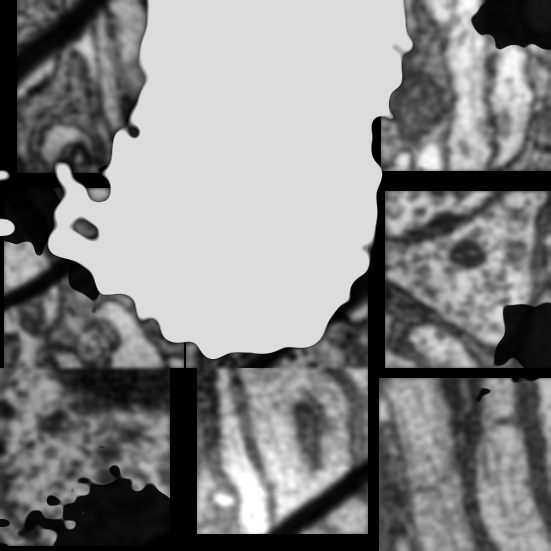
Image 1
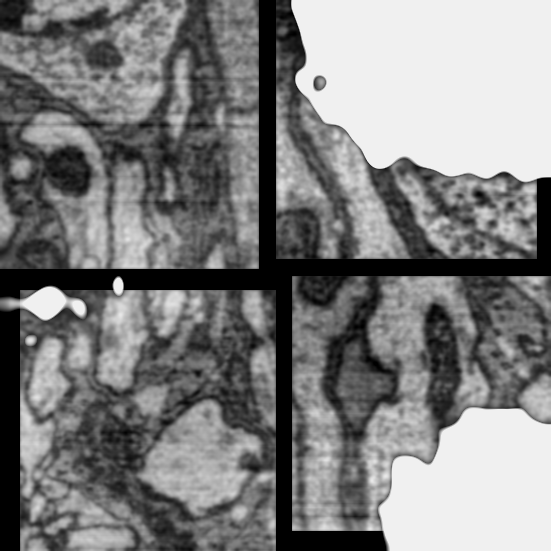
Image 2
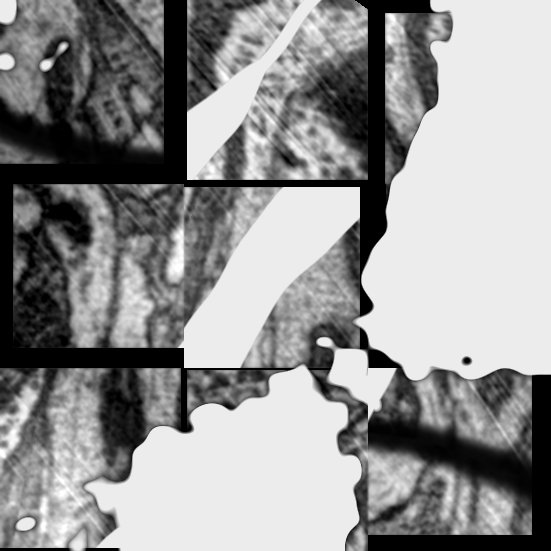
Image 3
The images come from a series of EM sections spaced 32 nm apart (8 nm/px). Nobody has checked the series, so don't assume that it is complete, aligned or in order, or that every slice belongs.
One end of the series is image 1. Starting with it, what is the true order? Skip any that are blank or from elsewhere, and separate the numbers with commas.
1, 3, 2

